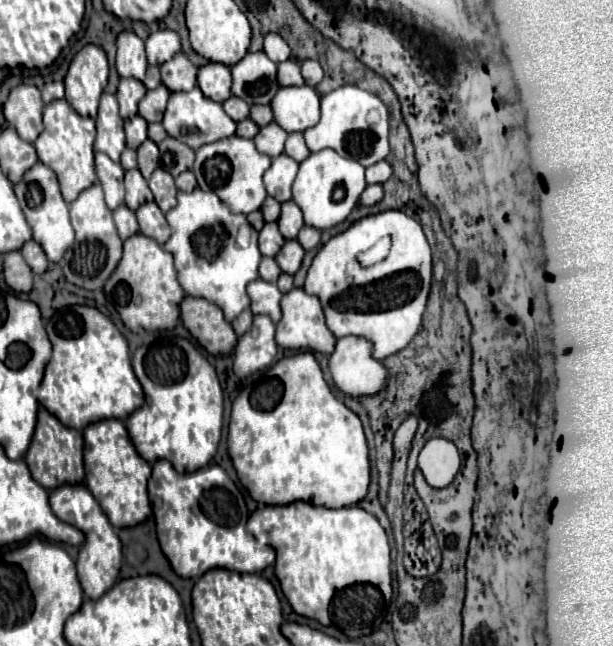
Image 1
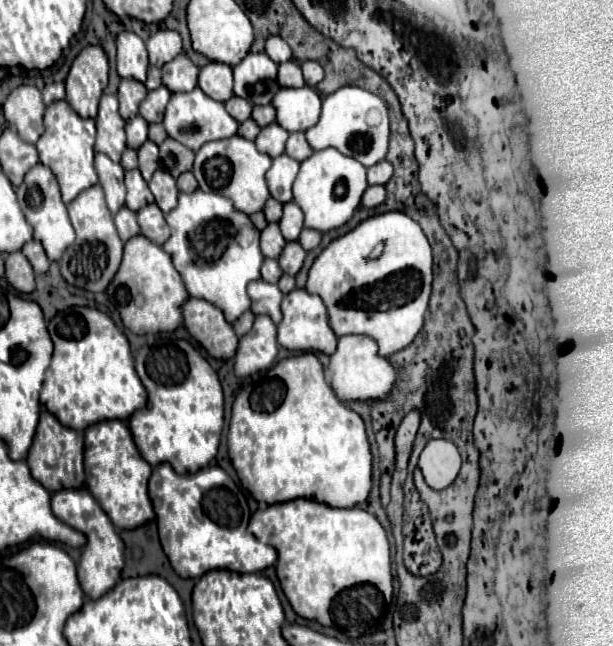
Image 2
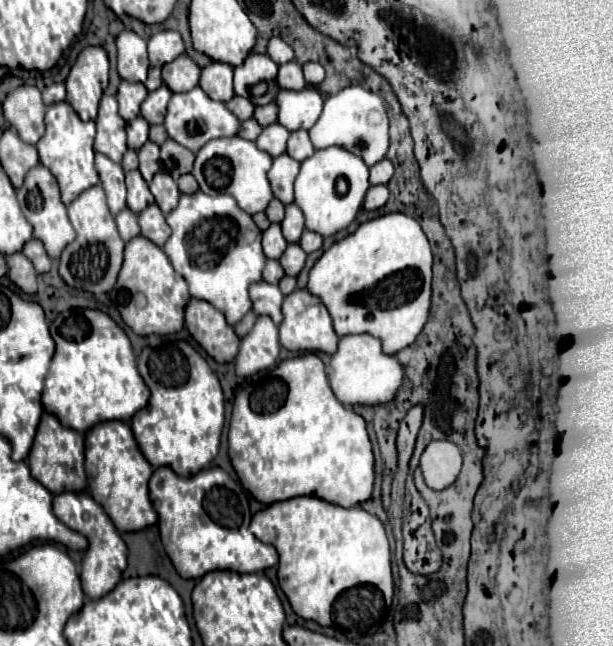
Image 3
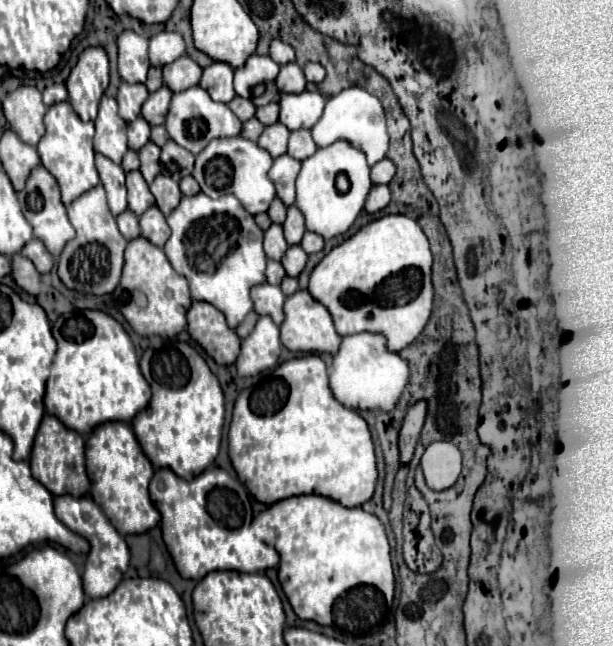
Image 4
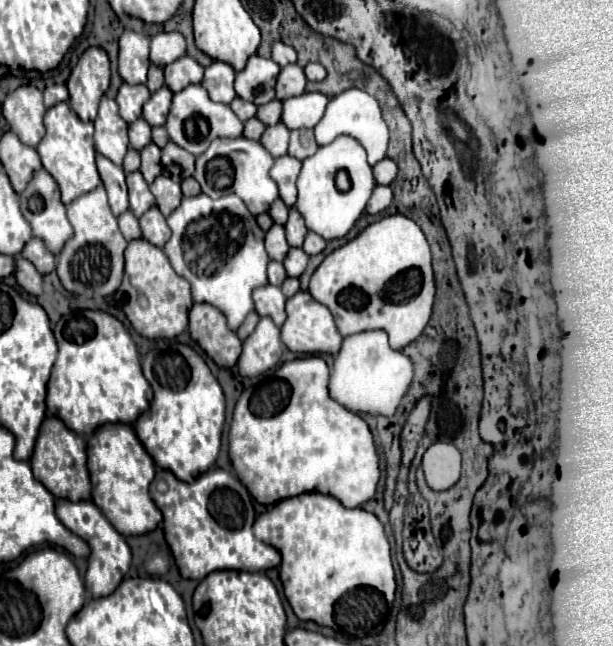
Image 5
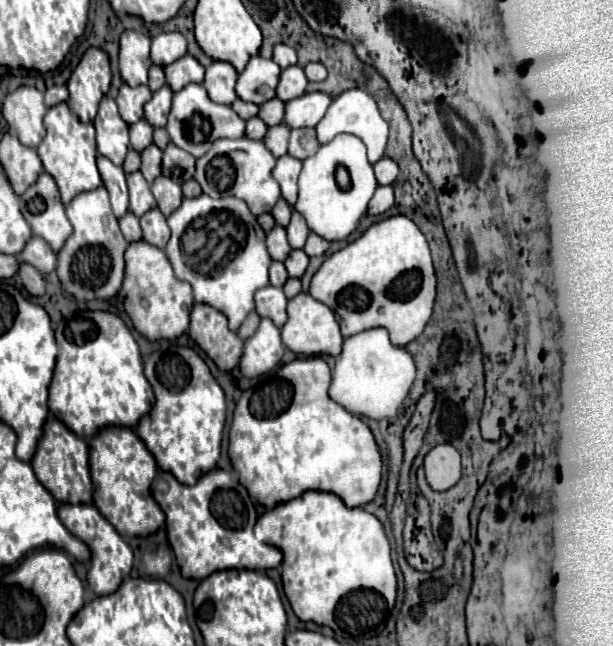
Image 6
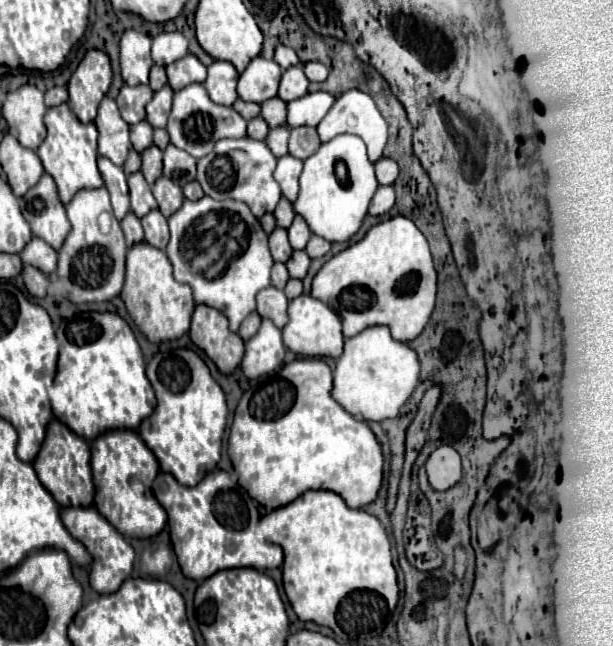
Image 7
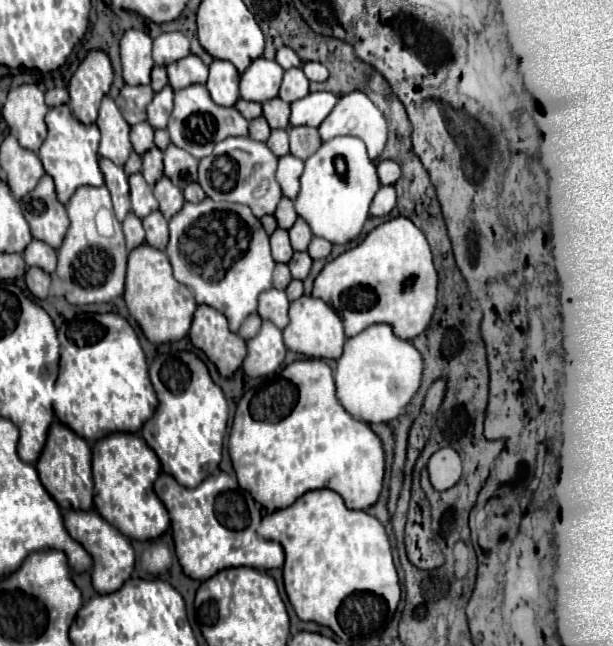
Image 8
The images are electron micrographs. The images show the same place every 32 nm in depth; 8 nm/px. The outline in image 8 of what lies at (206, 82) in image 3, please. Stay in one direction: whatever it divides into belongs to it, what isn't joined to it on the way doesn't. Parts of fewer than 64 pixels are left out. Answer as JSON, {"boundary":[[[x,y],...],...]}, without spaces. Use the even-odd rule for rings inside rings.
{"boundary":[[[214,60],[210,64],[210,76],[206,88],[212,100],[220,106],[234,106],[240,98],[240,74],[228,60]]]}

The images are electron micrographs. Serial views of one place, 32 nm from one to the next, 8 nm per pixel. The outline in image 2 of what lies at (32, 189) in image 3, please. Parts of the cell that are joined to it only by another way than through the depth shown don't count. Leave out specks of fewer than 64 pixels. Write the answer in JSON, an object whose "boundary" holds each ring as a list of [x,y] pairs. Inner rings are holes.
{"boundary":[[[36,164],[34,168],[28,170],[28,174],[24,176],[24,182],[16,188],[16,196],[20,202],[20,208],[26,216],[26,220],[32,224],[34,228],[34,238],[42,242],[46,254],[50,260],[60,260],[62,252],[74,242],[74,228],[70,224],[66,206],[60,198],[60,188],[58,188],[58,180],[52,174],[50,168],[46,168],[44,164]]]}

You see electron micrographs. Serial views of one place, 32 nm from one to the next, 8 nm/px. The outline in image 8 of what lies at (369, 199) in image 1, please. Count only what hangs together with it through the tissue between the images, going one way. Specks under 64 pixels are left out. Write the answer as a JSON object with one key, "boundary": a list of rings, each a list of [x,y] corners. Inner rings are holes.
{"boundary":[[[382,186],[372,200],[370,214],[372,216],[386,216],[396,206],[396,202],[398,202],[398,194],[396,194],[394,186]]]}

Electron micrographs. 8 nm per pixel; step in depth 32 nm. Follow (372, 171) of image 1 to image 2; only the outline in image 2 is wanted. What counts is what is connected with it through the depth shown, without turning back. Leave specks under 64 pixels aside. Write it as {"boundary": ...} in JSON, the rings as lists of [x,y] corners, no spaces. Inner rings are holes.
{"boundary":[[[382,160],[368,168],[368,184],[386,184],[392,176],[392,164],[388,160]]]}

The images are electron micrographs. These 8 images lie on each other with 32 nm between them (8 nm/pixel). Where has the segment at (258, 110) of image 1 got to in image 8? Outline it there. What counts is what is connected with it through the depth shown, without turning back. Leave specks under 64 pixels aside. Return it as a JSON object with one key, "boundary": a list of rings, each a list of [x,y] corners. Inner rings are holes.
{"boundary":[[[280,98],[264,102],[264,118],[268,120],[272,128],[288,130],[290,128],[290,104]]]}

